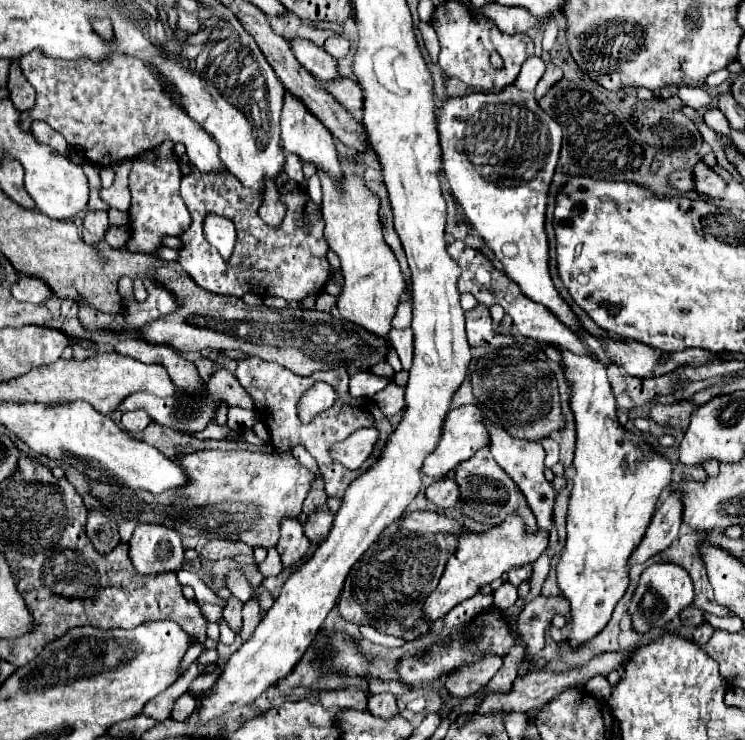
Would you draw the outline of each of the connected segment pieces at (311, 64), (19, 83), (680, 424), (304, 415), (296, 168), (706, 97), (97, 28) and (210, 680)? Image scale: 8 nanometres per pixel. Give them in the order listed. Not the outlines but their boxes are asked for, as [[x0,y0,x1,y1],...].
[[290,38,338,80],[8,60,36,112],[650,400,694,428],[300,384,336,422],[284,154,304,182],[678,88,714,110],[92,18,114,42],[188,668,220,693]]

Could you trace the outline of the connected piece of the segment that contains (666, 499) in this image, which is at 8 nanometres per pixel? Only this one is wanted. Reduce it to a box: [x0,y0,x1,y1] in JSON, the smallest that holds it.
[630,490,682,564]

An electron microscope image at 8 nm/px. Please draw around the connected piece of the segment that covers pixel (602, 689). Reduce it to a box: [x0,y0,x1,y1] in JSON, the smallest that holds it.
[584,676,612,700]

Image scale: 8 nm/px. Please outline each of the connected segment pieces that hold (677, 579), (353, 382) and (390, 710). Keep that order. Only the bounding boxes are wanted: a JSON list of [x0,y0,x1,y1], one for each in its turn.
[[630,562,694,634],[350,370,392,398],[368,694,398,718]]

